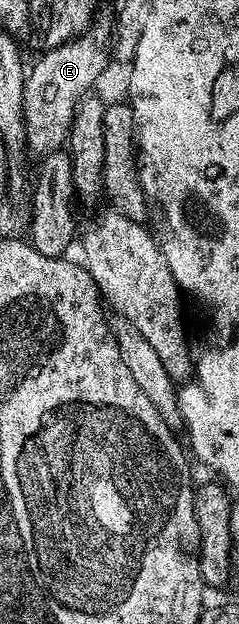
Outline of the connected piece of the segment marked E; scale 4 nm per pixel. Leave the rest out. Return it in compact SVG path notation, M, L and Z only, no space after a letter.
M98 18L81 35L68 39L63 45L50 47L37 64L28 68L23 89L25 110L25 142L30 152L44 157L66 142L69 125L82 99L94 90L105 66L111 63L113 25L107 18Z

